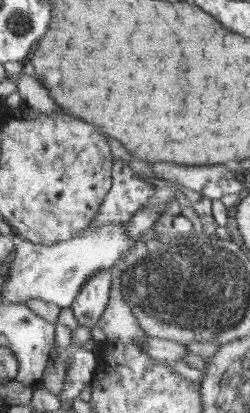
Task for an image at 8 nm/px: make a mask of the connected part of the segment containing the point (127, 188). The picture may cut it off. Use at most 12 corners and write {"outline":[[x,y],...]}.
{"outline":[[123,160],[88,228],[127,224],[156,196]]}

